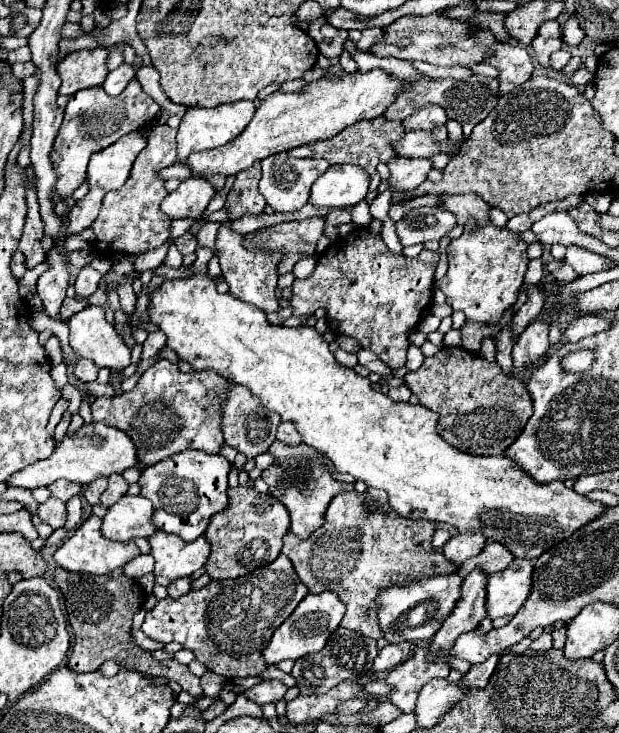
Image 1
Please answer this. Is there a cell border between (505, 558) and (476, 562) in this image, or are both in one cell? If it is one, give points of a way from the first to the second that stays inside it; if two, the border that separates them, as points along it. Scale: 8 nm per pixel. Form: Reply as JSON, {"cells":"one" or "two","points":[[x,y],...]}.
{"cells":"one","points":[[491,560]]}

